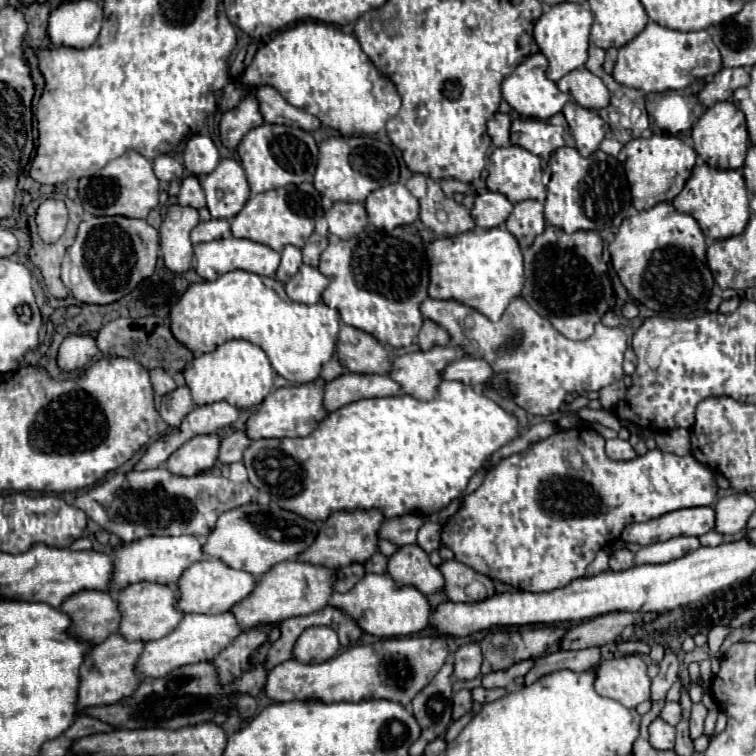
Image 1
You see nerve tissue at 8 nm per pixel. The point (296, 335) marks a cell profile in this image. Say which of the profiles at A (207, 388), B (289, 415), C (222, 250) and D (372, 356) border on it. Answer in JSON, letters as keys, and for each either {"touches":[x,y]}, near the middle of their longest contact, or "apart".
{"A":{"touches":[247,341]},"B":{"touches":[305,383]},"C":{"touches":[240,269]},"D":{"touches":[335,339]}}

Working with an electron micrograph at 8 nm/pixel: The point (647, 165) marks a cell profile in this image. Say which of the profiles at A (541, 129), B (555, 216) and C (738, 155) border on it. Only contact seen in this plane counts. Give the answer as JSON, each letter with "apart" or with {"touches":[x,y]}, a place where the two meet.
{"A":"apart","B":{"touches":[626,178]},"C":{"touches":[693,148]}}

